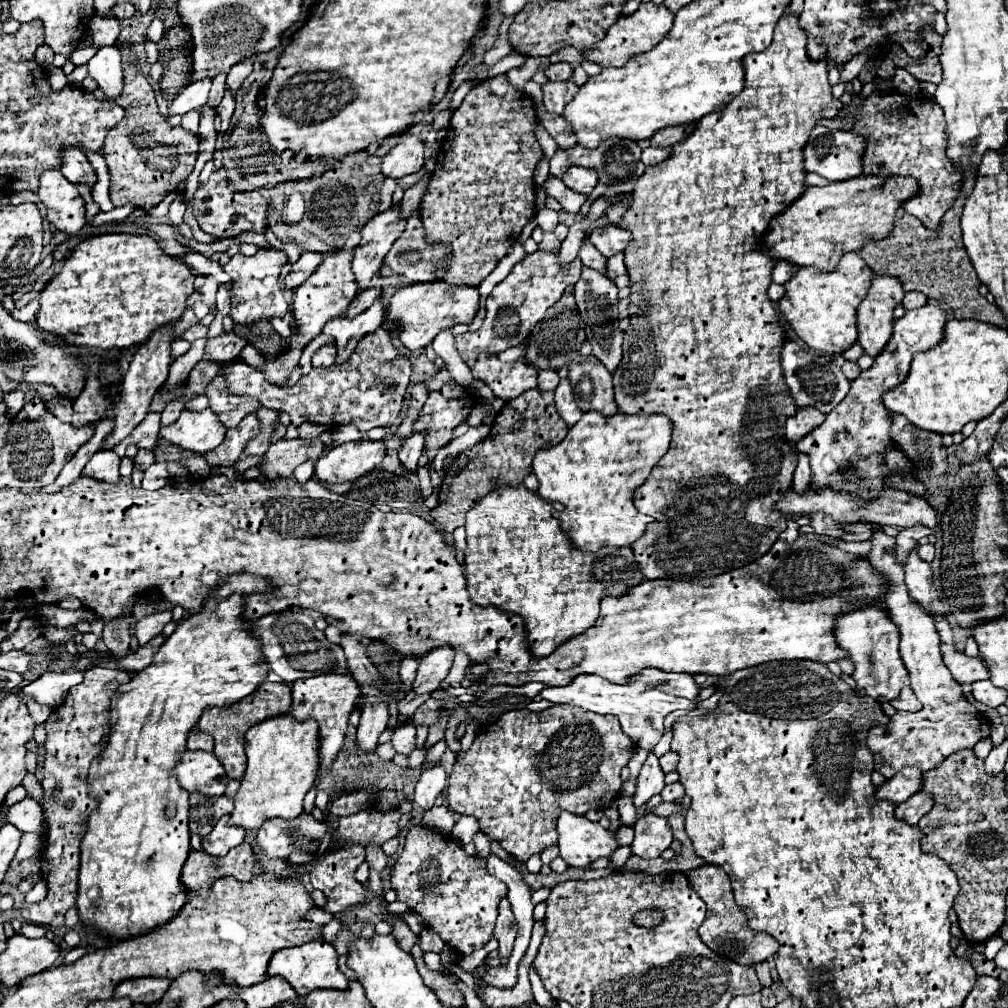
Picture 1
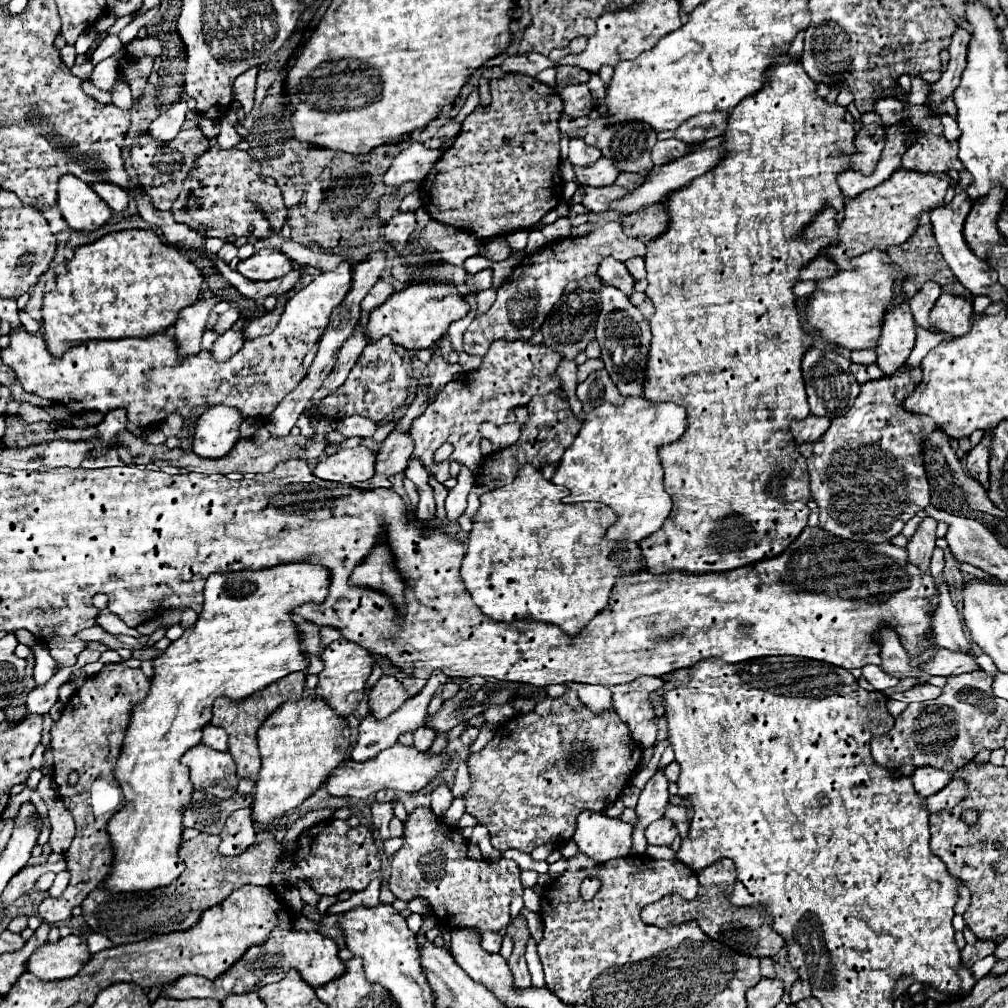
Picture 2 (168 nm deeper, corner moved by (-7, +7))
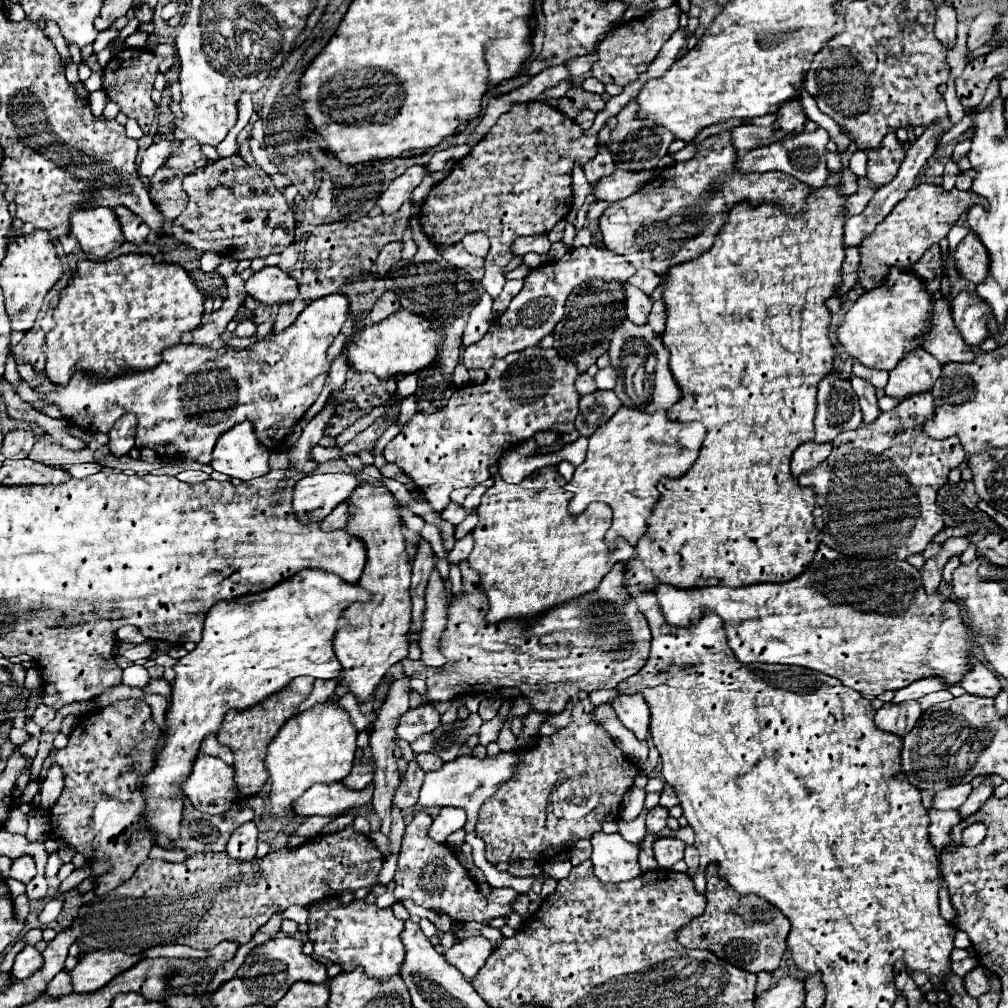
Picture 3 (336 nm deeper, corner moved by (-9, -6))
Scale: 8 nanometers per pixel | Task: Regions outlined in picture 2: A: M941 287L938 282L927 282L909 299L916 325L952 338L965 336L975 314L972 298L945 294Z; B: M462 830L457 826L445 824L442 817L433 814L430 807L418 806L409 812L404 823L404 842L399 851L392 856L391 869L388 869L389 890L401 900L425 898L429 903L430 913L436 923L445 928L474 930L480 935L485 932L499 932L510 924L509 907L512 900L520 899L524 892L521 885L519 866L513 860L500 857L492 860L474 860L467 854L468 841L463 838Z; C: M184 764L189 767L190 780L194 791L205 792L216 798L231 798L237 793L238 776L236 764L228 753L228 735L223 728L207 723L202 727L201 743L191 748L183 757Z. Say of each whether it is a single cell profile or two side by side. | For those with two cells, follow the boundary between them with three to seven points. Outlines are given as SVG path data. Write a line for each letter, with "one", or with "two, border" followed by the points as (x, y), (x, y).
A: two, border (942, 292), (928, 312), (928, 319), (934, 330)
B: one
C: two, border (201, 743), (205, 743), (217, 750), (227, 751)

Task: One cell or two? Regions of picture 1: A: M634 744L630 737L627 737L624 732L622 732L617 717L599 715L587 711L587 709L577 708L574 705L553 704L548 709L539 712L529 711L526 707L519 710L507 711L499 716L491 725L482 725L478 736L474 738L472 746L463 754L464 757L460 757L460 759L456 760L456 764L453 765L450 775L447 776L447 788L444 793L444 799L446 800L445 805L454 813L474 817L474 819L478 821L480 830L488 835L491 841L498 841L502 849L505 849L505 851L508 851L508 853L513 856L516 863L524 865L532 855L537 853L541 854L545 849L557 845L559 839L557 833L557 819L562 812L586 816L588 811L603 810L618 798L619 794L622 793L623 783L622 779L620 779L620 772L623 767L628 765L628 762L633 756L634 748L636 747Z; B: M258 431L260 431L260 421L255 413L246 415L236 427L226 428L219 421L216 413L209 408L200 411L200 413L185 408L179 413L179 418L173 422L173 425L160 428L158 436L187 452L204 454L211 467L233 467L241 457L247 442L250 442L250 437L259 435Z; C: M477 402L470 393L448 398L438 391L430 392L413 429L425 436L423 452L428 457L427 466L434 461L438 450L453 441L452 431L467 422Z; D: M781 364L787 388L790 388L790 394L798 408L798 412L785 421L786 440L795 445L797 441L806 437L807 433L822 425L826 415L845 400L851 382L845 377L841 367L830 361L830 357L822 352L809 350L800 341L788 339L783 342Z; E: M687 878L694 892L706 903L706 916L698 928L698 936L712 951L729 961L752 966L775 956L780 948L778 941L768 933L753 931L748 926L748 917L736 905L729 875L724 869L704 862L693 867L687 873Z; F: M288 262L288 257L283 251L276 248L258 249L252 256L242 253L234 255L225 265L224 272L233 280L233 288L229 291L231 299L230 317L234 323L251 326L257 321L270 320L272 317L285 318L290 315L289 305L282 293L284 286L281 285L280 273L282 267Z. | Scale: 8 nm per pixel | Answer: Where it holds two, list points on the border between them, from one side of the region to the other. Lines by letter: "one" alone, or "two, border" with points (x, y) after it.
A: one
B: two, border (228, 428), (221, 442), (204, 454)
C: one
D: two, border (798, 408), (813, 406), (825, 415)
E: one
F: one

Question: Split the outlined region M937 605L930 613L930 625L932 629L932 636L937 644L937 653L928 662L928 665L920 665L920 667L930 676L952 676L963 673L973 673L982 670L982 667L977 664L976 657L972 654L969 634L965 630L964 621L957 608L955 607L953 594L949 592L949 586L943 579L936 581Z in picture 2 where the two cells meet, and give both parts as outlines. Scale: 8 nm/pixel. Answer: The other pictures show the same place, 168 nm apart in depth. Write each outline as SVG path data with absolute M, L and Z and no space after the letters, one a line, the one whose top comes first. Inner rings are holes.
M938 579L936 587L938 601L930 613L930 625L937 647L953 651L966 650L972 653L969 634L965 630L962 617L957 612L949 586L943 579Z
M938 648L928 665L920 665L920 667L930 676L946 677L982 670L974 654L966 650L953 651L948 648Z

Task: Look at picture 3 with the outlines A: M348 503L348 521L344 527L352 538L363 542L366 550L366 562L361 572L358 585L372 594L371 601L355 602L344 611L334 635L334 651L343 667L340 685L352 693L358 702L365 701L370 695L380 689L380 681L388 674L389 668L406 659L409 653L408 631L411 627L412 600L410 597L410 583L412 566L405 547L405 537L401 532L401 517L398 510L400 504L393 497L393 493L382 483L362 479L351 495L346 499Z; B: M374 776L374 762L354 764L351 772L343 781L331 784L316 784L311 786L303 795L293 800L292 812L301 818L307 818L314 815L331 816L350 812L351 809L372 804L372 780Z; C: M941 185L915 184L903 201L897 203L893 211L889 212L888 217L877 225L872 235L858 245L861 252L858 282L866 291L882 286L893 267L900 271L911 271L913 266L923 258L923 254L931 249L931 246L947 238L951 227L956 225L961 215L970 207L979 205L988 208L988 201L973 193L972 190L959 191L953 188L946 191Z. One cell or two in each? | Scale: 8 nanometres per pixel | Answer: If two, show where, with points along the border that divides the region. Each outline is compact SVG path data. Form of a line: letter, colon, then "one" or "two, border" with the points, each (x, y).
A: one
B: two, border (340, 782), (350, 790), (361, 790), (371, 784)
C: one

